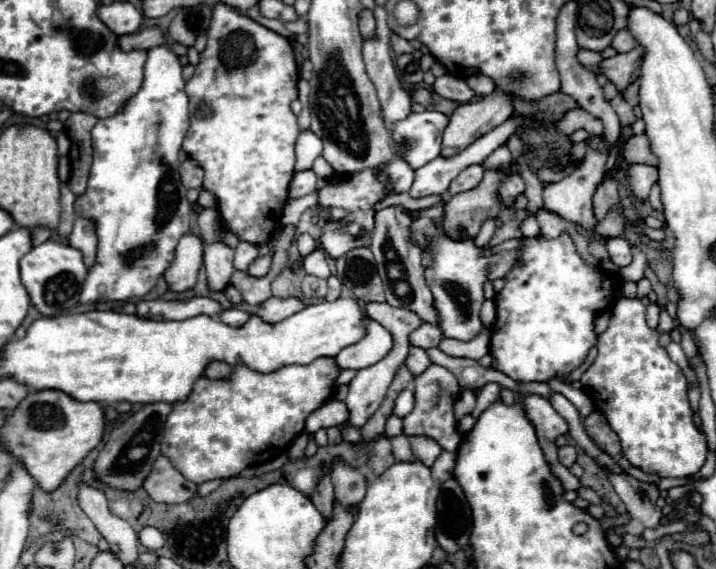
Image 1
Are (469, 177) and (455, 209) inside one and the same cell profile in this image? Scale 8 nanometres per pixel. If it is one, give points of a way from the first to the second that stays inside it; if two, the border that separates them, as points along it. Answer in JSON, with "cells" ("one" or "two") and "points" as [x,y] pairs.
{"cells":"two","points":[[450,196],[466,192],[466,190],[471,190],[478,186],[484,177],[485,171]]}

